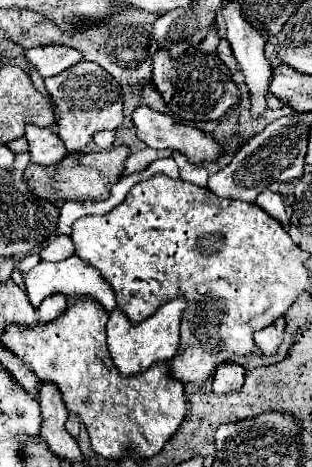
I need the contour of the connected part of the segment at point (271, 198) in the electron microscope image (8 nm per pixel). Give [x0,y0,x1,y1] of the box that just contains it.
[256,190,290,232]

